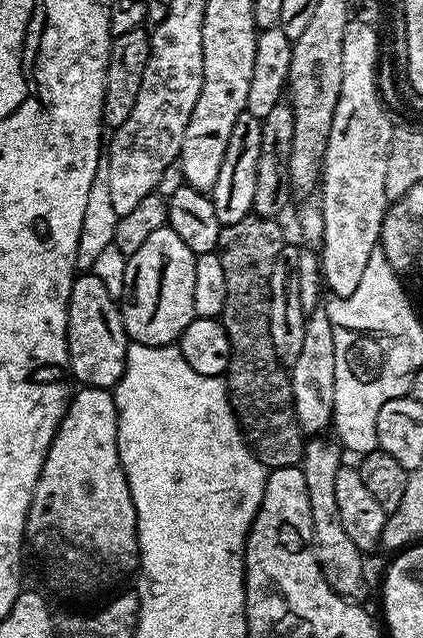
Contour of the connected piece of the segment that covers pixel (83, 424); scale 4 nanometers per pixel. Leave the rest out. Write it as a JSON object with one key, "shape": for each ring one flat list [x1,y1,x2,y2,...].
{"shape":[[79,386,73,392,68,409,64,413,62,423,56,429,56,437,46,454,46,460,42,466,40,477,36,481,34,496,30,502,30,512,26,518,26,539,38,550,38,555,46,559,46,579,58,591,66,595,74,595,85,587,106,587,113,579,126,575,130,570,139,566,138,561,138,518,136,517,136,505,132,501,130,486,126,480,126,474,120,461,118,452,118,406,114,404,114,396,104,387]]}

